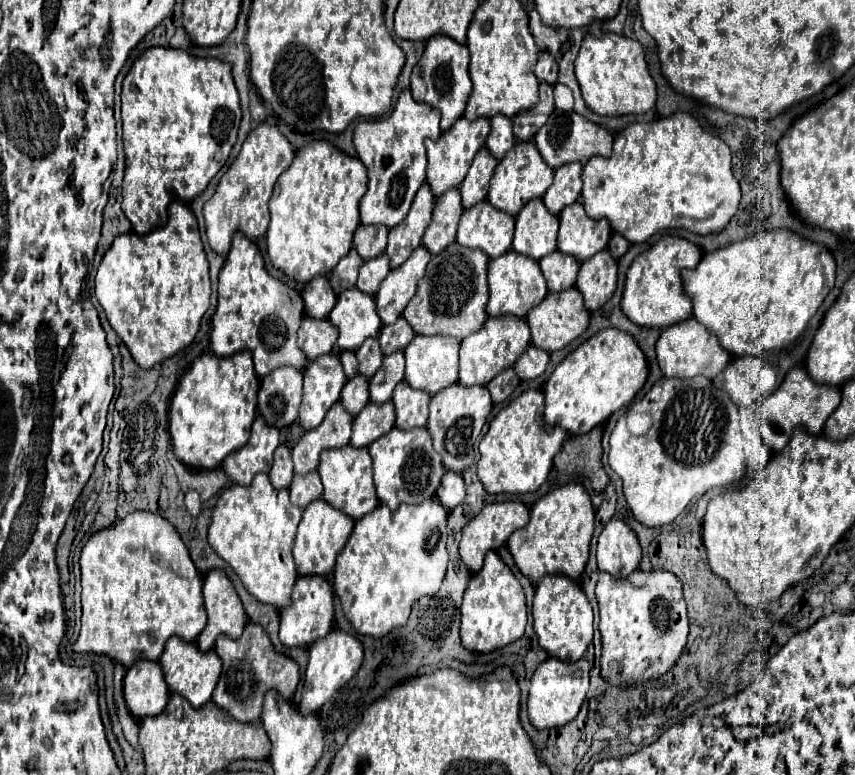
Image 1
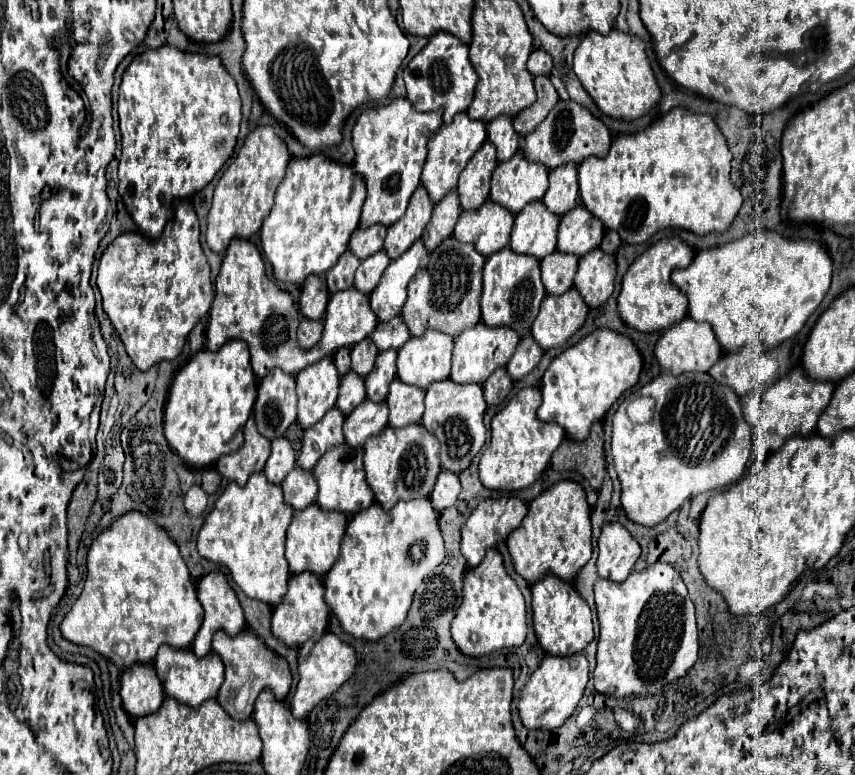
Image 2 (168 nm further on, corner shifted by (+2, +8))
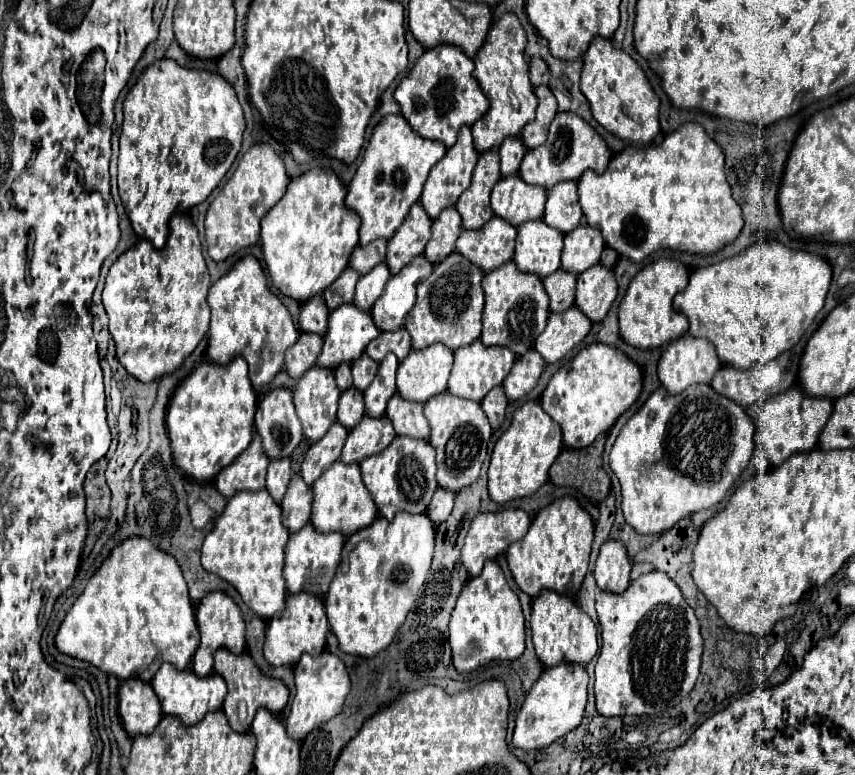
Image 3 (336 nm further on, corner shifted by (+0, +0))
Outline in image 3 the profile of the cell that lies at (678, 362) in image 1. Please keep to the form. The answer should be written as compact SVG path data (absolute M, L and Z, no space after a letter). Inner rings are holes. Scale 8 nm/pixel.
M685 334L665 346L659 366L657 366L657 376L663 384L663 388L675 396L693 384L709 384L719 368L721 368L721 362L717 358L713 344L709 344L709 340L701 340L701 338L693 338L693 336Z

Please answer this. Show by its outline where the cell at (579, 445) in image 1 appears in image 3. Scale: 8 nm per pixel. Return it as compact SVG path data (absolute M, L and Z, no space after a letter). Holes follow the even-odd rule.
M597 436L589 448L563 448L553 462L549 478L555 486L573 486L591 502L601 502L611 490L611 480L601 466L605 436Z

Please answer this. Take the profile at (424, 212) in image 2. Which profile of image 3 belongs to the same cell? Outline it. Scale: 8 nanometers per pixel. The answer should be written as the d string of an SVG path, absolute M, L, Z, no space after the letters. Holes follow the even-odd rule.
M417 202L413 204L409 216L395 232L395 236L387 242L387 266L391 274L397 274L405 264L409 264L415 256L423 254L425 244L431 238L431 218Z

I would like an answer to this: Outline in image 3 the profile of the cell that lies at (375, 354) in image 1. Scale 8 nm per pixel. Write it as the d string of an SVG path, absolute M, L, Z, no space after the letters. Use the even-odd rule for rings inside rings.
M361 354L361 358L357 358L351 364L351 370L353 370L353 386L363 392L373 382L373 378L377 374L377 368L379 368L379 364L375 360L371 360L367 354Z

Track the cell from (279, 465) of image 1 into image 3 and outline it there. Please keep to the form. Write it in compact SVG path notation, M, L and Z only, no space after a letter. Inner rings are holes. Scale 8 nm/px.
M273 460L267 470L267 490L275 502L281 502L291 478L291 460Z

